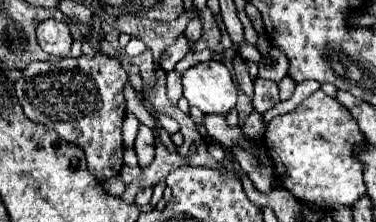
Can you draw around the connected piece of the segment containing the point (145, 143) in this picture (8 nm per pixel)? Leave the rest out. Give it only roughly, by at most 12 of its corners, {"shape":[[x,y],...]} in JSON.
{"shape":[[139,128],[135,138],[141,168],[151,164],[155,136],[151,128]]}

